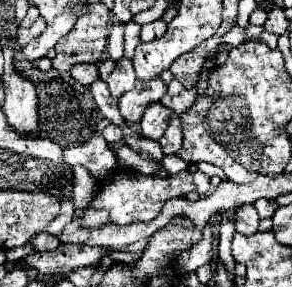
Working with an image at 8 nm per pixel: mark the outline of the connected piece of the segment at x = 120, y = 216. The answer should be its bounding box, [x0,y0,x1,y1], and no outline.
[91,171,209,225]

